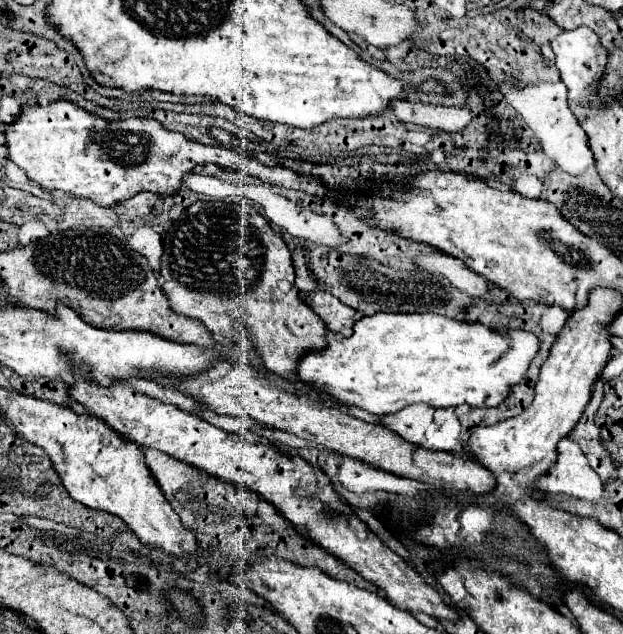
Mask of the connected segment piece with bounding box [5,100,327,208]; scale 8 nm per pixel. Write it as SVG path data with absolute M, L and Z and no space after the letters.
M57 100L49 106L25 106L19 118L7 126L5 136L9 160L25 170L35 184L45 190L63 190L79 198L89 198L105 208L121 204L139 192L173 196L183 186L183 176L191 174L199 164L235 168L263 182L301 190L317 198L325 198L327 194L327 186L319 178L301 176L283 166L269 168L229 148L191 142L179 132L165 130L151 118L105 122L67 100Z

